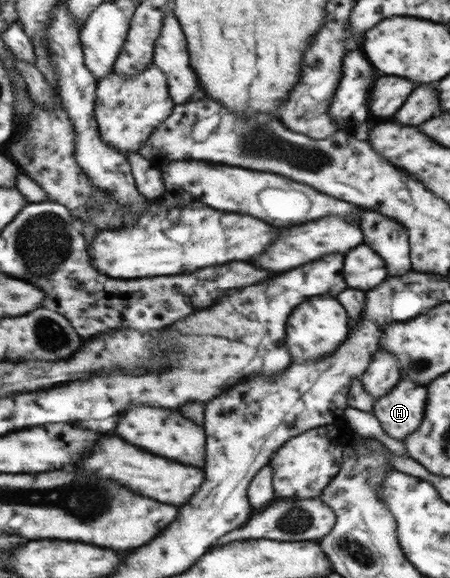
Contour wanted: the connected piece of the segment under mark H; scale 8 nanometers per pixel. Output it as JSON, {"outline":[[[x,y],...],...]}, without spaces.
{"outline":[[[401,377],[393,389],[374,400],[371,414],[387,437],[403,442],[420,427],[427,396],[425,386]]]}

